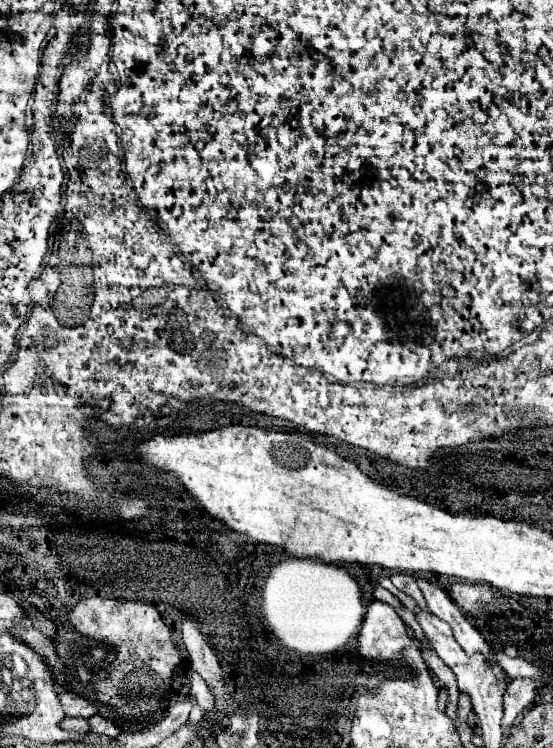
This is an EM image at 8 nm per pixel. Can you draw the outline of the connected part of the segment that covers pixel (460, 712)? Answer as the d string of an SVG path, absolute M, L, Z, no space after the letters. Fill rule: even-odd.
M461 694L461 696L459 696L459 704L457 704L457 716L459 716L459 720L461 720L463 724L467 724L467 716L469 716L469 712L471 712L469 696Z

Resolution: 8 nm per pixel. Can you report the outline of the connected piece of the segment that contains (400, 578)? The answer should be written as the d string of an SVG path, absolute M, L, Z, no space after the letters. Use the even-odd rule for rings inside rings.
M396 574L394 576L391 576L391 581L399 590L413 597L421 609L430 612L424 596L417 583L415 582L413 576L406 574Z

